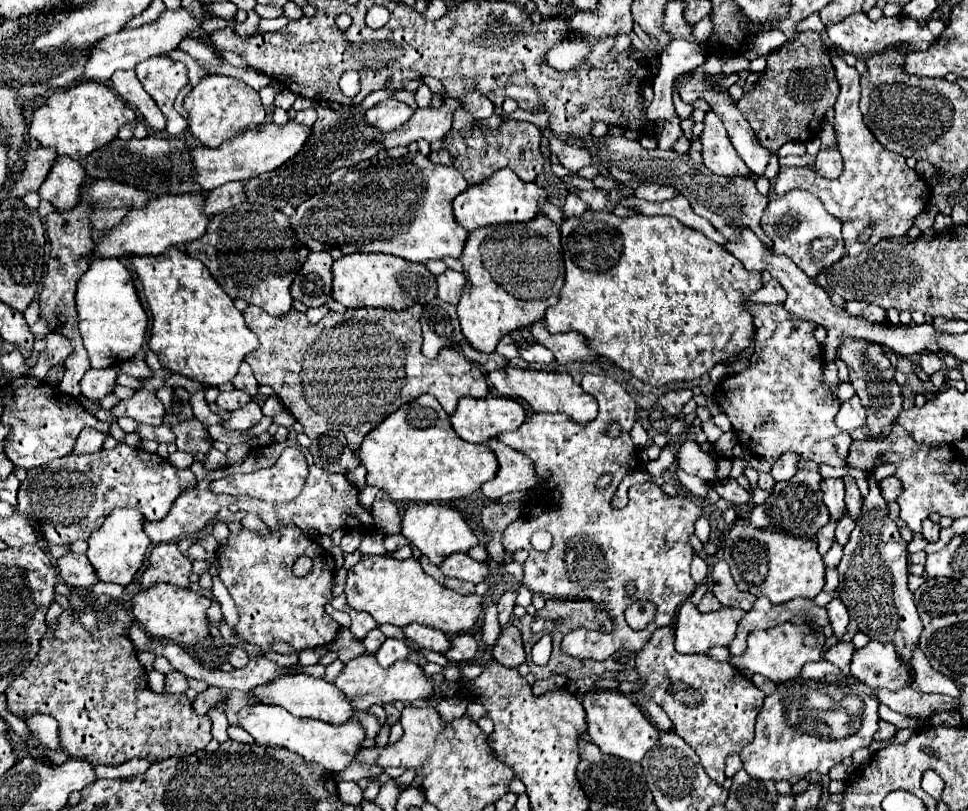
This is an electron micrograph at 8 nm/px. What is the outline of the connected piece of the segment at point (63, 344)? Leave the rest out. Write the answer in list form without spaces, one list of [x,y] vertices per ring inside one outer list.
[[[50,332],[44,336],[44,342],[46,342],[46,350],[40,352],[38,356],[38,362],[36,366],[32,368],[32,374],[38,378],[38,380],[44,380],[46,372],[50,370],[50,366],[56,366],[60,362],[64,362],[68,358],[68,354],[72,354],[72,346],[70,342],[56,334],[56,332]]]

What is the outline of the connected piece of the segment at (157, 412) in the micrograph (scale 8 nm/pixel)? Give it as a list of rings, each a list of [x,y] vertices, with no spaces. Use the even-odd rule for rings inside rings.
[[[160,368],[160,370],[152,372],[150,378],[144,378],[144,380],[142,380],[142,388],[138,388],[132,398],[120,400],[120,402],[112,408],[114,418],[128,416],[128,418],[134,418],[136,422],[142,422],[142,424],[160,426],[166,408],[164,408],[164,404],[158,400],[156,390],[162,388],[170,376],[172,376],[172,372],[166,370],[166,368]]]

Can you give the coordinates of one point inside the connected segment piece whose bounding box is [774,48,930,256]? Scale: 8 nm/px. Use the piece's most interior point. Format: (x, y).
(877, 186)

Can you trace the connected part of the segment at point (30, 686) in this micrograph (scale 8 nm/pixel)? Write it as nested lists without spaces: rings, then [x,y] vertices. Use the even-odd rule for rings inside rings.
[[[76,592],[68,596],[70,608],[62,610],[58,616],[58,626],[46,630],[40,640],[40,652],[36,660],[16,678],[6,690],[8,710],[18,718],[28,718],[34,714],[48,714],[60,724],[60,740],[64,752],[72,758],[88,760],[96,764],[122,764],[132,758],[144,758],[148,762],[158,762],[170,756],[188,758],[196,750],[204,750],[212,740],[210,728],[212,720],[208,714],[198,714],[184,694],[156,694],[148,688],[146,670],[136,658],[132,640],[128,638],[128,628],[134,620],[120,604],[112,606],[92,606],[92,602]],[[94,610],[98,614],[98,626],[94,632],[86,630],[78,620],[82,612]]]

